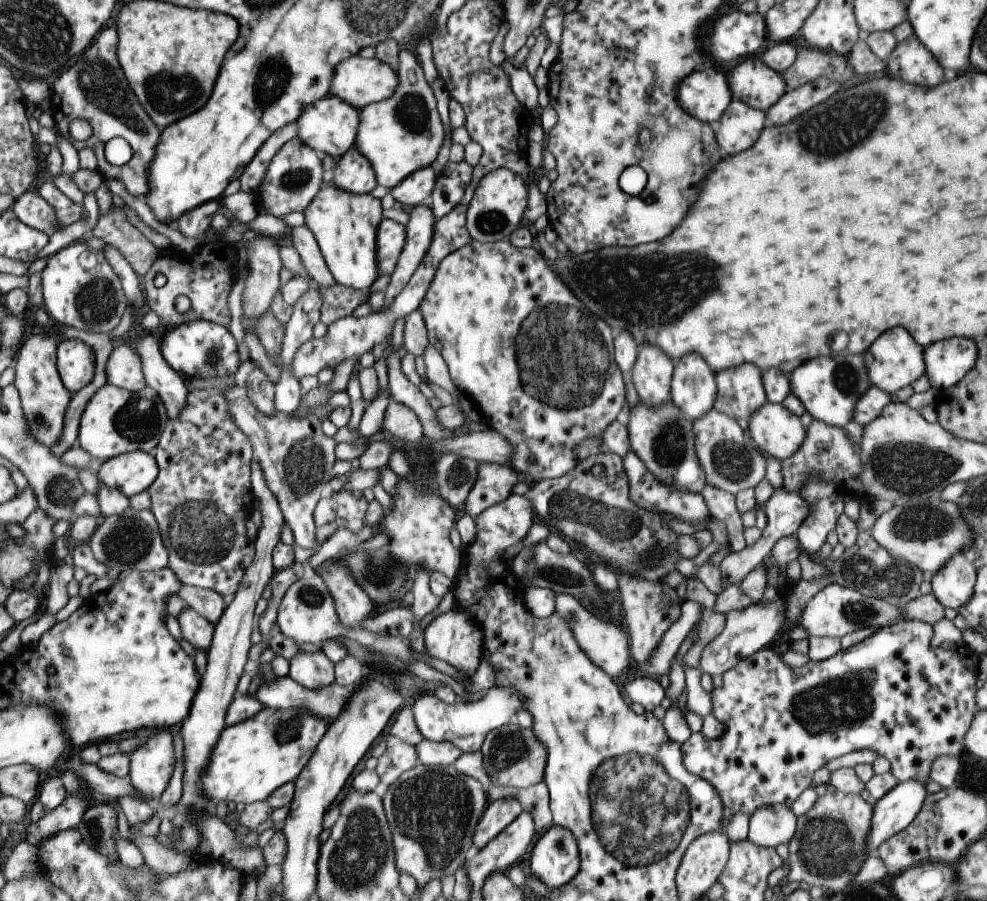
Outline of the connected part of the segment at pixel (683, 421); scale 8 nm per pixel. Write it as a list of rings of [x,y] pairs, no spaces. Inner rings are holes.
[[[669,399],[656,409],[648,409],[640,402],[630,411],[630,422],[625,424],[631,450],[646,469],[660,482],[678,493],[702,493],[707,476],[698,461],[695,450],[693,422],[686,419]]]

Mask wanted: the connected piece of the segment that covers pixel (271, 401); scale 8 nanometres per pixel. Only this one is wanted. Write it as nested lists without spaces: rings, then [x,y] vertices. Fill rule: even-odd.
[[[256,366],[248,376],[245,390],[252,405],[263,416],[270,417],[275,412],[275,386],[260,366]]]

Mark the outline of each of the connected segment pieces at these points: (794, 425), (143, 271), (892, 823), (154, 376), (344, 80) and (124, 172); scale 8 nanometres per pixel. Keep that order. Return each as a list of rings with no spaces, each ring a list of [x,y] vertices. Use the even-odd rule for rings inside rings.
[[[766,402],[749,418],[751,440],[766,456],[783,461],[790,458],[804,442],[802,420],[783,404]]]
[[[113,204],[108,213],[101,214],[91,234],[106,245],[116,247],[137,276],[146,275],[161,254],[138,228],[128,222],[125,210]]]
[[[909,779],[899,782],[876,802],[873,807],[871,834],[867,841],[868,854],[907,828],[918,816],[927,796],[926,782]]]
[[[147,333],[137,342],[137,354],[143,363],[145,382],[160,398],[165,407],[167,420],[178,419],[186,407],[189,394],[186,380],[180,373],[176,373],[162,357],[158,341]]]
[[[355,55],[341,61],[333,71],[330,94],[340,98],[354,109],[364,109],[373,103],[388,99],[395,91],[398,83],[397,72],[380,59],[364,59]]]
[[[110,26],[100,32],[96,41],[80,56],[72,68],[68,68],[56,78],[51,88],[49,100],[50,112],[62,136],[77,150],[90,148],[97,157],[97,172],[104,180],[116,178],[124,184],[126,190],[138,198],[145,198],[148,191],[147,171],[153,160],[155,147],[159,142],[160,130],[144,112],[120,67],[117,54],[119,42],[116,26]],[[83,119],[92,128],[92,135],[86,141],[73,140],[69,134],[70,122]],[[112,138],[124,138],[131,147],[131,162],[113,166],[106,161],[104,146]]]

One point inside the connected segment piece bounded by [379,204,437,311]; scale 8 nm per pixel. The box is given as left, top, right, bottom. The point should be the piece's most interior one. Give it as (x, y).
(420, 228)

